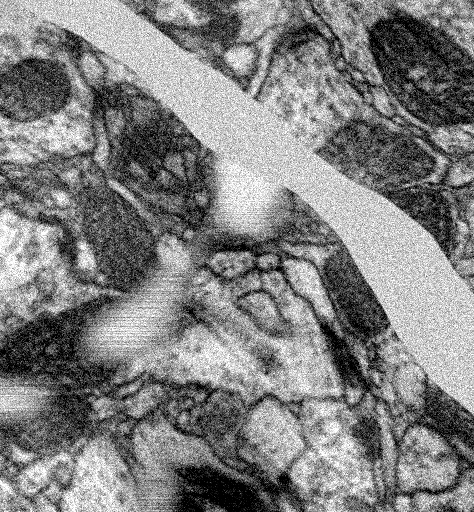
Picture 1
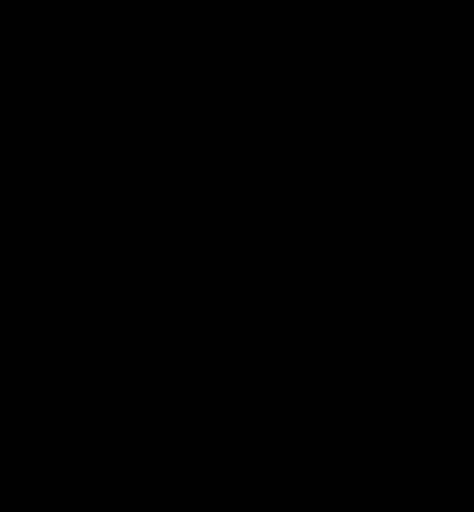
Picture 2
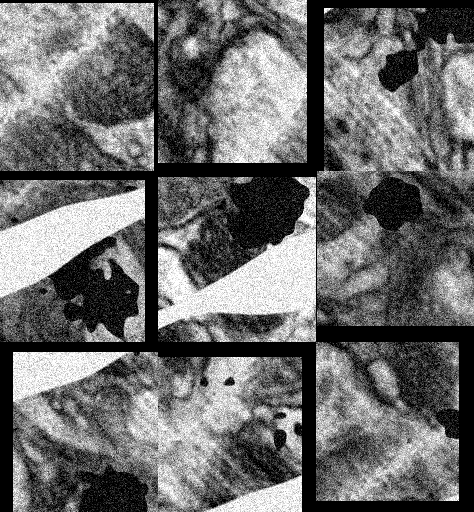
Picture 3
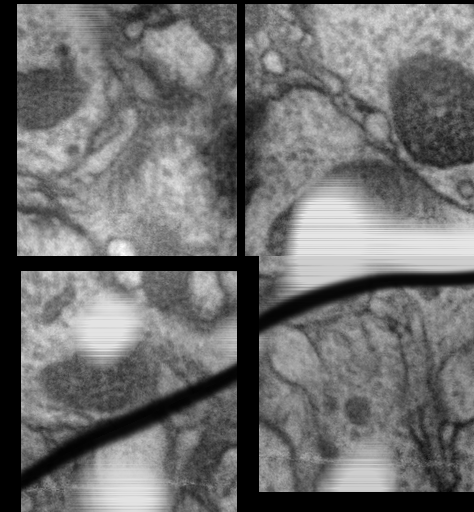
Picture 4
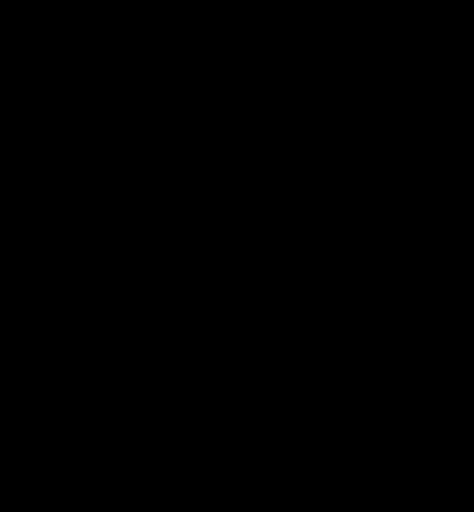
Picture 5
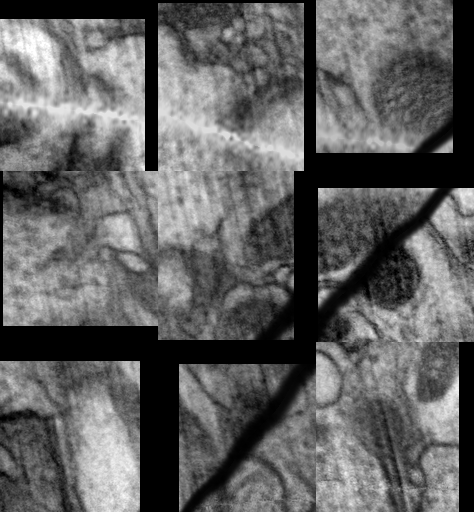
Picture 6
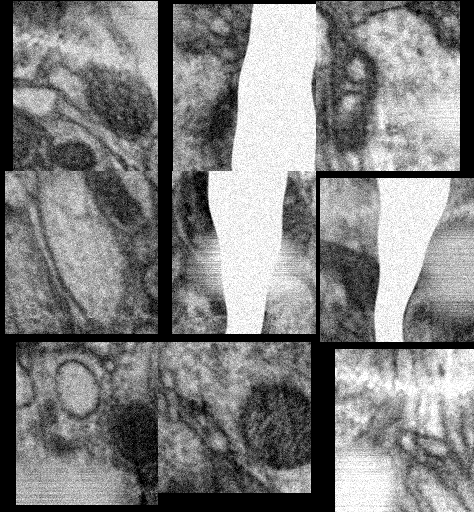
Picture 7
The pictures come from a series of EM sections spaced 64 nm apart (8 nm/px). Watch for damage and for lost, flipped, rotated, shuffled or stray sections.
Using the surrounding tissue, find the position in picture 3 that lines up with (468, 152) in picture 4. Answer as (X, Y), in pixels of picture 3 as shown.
(136, 110)

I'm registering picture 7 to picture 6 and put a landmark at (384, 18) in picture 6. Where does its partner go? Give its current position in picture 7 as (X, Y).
(242, 346)

